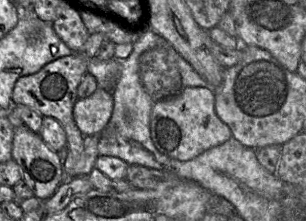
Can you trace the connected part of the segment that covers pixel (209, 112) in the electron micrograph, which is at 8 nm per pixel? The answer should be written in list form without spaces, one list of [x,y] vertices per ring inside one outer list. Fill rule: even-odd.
[[[186,87],[176,96],[154,103],[150,136],[155,147],[170,158],[189,161],[232,138],[231,129],[216,114],[211,87]]]

